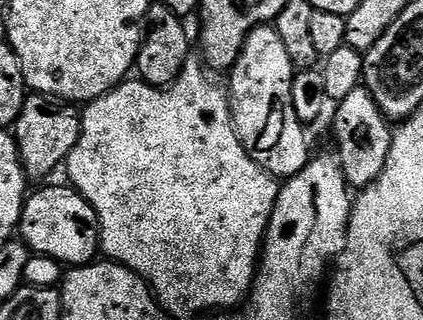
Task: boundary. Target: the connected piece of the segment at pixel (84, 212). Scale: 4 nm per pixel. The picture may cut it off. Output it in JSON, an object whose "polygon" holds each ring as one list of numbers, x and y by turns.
{"polygon":[[69,184,46,186,27,197,22,207,20,238,31,255,51,258,66,268,86,266,100,254,100,228,96,212,92,204,88,204,88,200,84,200,84,196,80,196]]}

